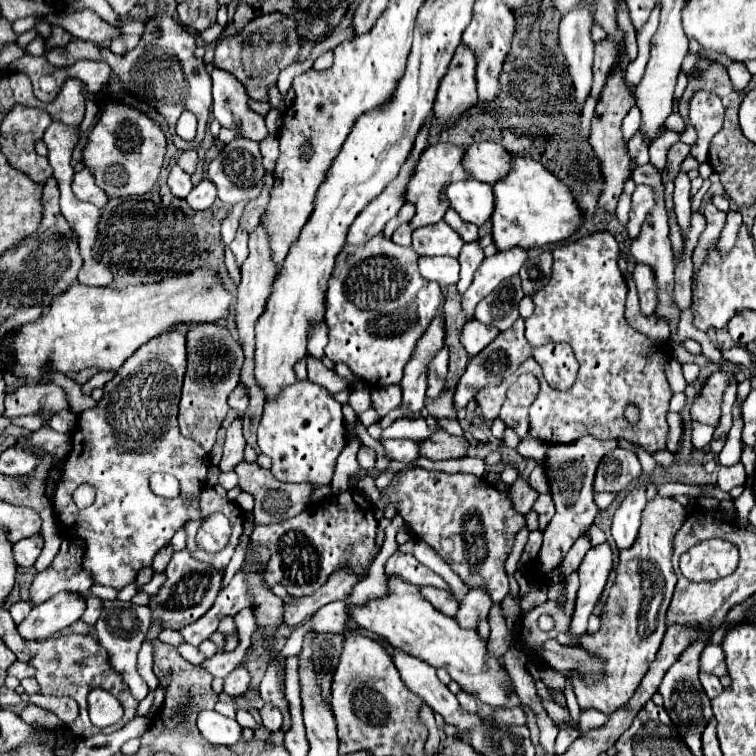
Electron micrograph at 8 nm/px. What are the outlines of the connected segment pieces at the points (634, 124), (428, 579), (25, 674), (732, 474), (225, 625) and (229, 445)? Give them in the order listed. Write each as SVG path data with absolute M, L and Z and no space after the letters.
M633 106L629 110L629 114L623 118L623 124L621 124L621 130L623 130L623 138L625 142L629 142L633 138L633 134L639 130L639 122L641 122L641 114L639 114L639 108Z
M403 552L393 554L393 558L387 560L385 570L387 570L387 574L397 574L403 580L413 582L417 586L427 584L427 586L437 586L439 589L451 592L448 584L442 578L439 578L433 570L423 566L415 556L409 556L409 554L403 554Z
M13 662L11 666L9 666L9 670L7 670L7 674L9 676L15 676L15 678L19 678L19 680L23 680L23 678L29 678L29 676L35 676L35 668L31 666L31 664L25 664L25 662Z
M737 462L737 464L733 464L733 466L721 466L719 470L717 470L717 474L719 474L719 480L717 480L717 486L721 488L721 490L725 490L725 492L729 492L729 490L733 490L735 486L741 486L741 484L745 484L745 466L741 464L741 462Z
M223 616L223 618L221 618L221 622L219 622L217 632L221 632L225 638L227 638L227 636L231 636L231 634L239 636L239 632L237 632L237 624L235 624L235 618L233 618L233 616Z
M235 418L231 422L231 426L227 428L227 440L223 446L223 458L219 462L221 472L233 470L239 462L243 462L243 452L245 452L245 438L243 438L243 426L241 426L241 418Z

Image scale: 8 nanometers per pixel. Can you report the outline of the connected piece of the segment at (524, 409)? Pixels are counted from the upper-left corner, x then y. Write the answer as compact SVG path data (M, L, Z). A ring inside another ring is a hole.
M523 374L523 376L519 376L519 380L515 384L509 386L507 400L501 408L499 418L505 420L507 426L515 428L521 439L527 437L529 433L527 414L529 414L531 402L537 398L537 392L539 392L537 378L533 374Z

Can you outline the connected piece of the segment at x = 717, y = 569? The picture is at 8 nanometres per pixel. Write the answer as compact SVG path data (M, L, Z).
M713 538L695 544L681 556L681 572L693 582L717 580L733 574L737 562L737 548L727 540Z

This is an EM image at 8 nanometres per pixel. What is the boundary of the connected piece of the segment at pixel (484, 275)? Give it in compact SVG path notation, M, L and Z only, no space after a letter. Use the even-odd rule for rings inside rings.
M515 246L511 250L497 252L491 258L483 260L479 270L475 272L473 284L463 294L463 310L465 310L467 320L473 318L475 304L479 300L483 300L487 294L491 294L501 280L515 276L519 272L519 268L527 262L527 258L529 258L529 250Z

